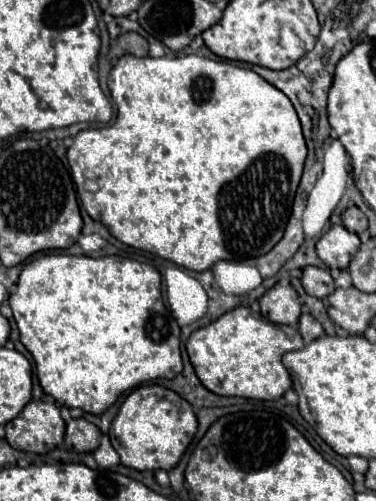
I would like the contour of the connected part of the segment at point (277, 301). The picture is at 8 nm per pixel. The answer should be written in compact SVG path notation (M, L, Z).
M276 283L272 289L268 289L262 295L260 309L262 309L262 315L272 323L290 325L290 327L298 325L300 311L302 311L298 293L294 291L294 287L282 285L282 283Z

